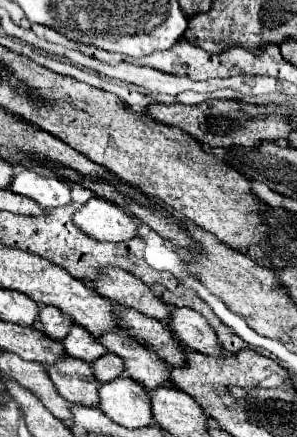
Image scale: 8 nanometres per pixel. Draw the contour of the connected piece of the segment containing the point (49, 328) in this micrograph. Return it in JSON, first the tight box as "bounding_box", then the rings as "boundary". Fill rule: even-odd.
{"bounding_box":[34,305,74,341],"boundary":[[[48,305],[38,309],[38,319],[34,323],[36,329],[40,329],[44,335],[48,335],[54,341],[62,341],[62,337],[66,337],[72,325],[74,323],[64,313],[58,313],[58,309]]]}

